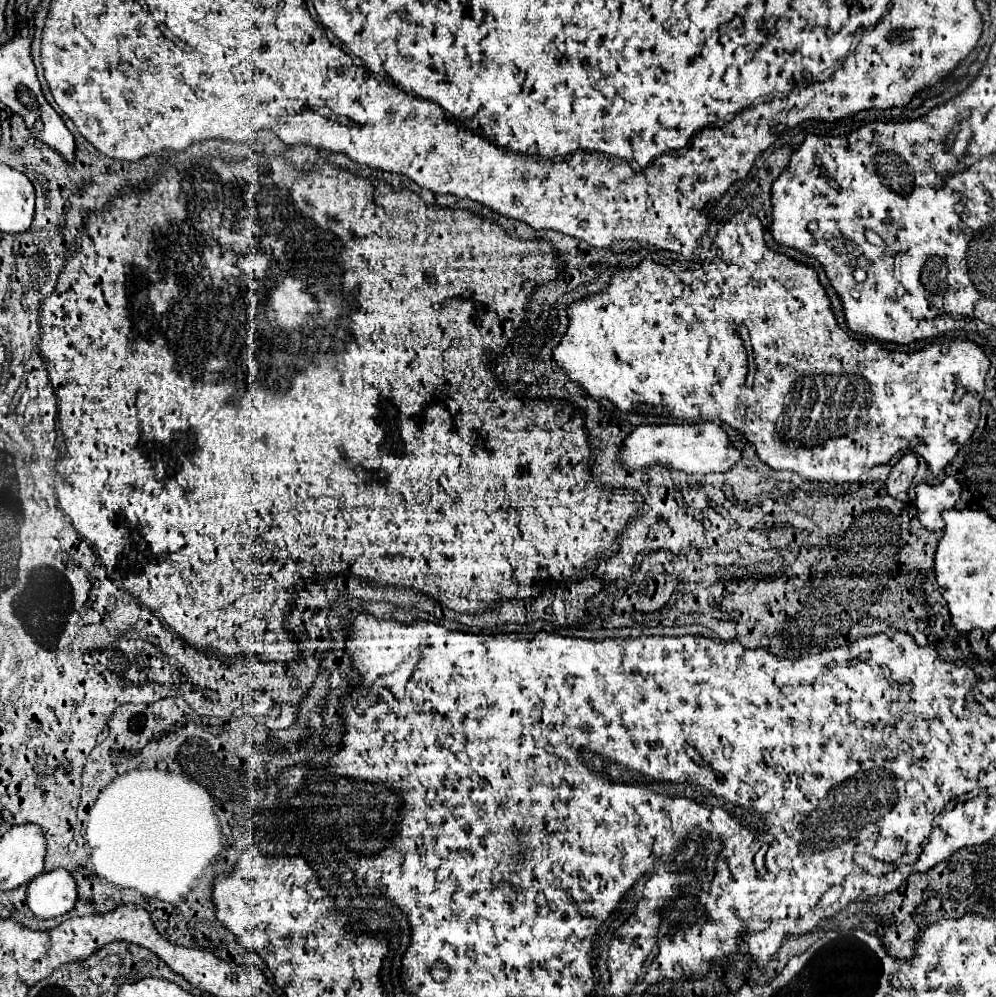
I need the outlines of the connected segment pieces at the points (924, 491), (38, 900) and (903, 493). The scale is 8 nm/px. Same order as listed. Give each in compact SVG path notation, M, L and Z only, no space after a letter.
M947 476L941 484L929 486L929 484L917 484L915 494L917 494L917 518L923 528L937 532L943 530L943 520L941 512L949 510L955 506L959 498L961 486L955 480L955 476Z
M63 868L35 876L27 884L27 906L37 920L55 918L73 910L77 902L75 880Z
M907 452L891 470L887 482L885 482L885 490L889 496L893 496L899 502L907 502L907 488L915 476L917 470L917 454L915 452Z

